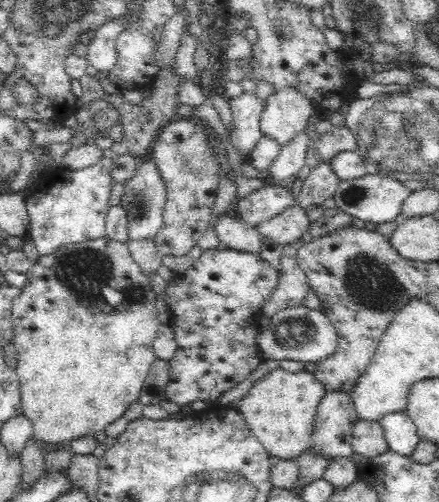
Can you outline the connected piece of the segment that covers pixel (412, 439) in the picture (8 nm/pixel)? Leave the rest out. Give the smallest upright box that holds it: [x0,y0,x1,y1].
[379,411,421,457]

